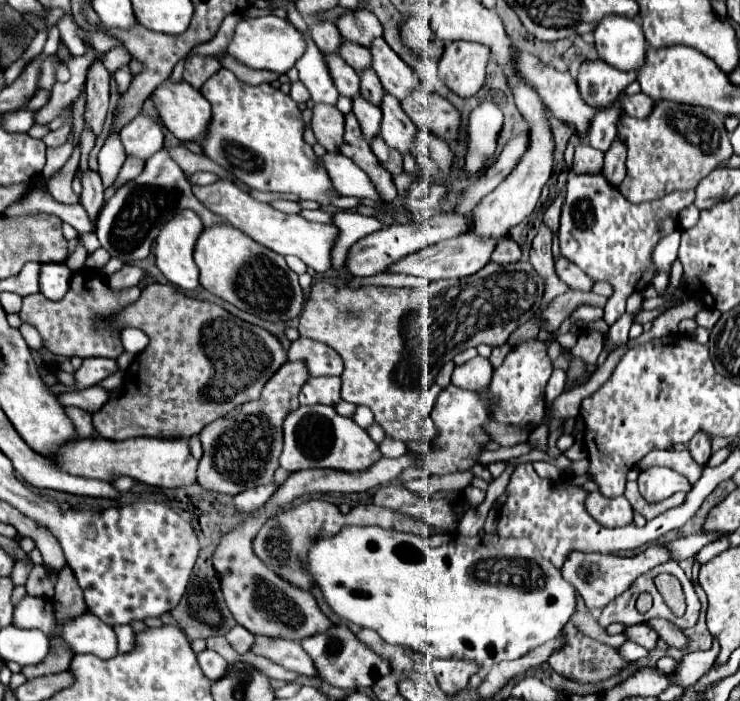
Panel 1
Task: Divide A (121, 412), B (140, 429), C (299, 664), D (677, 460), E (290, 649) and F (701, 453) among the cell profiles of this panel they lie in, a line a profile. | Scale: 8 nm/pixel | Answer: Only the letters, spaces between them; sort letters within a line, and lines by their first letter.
A B
C E
D
F

